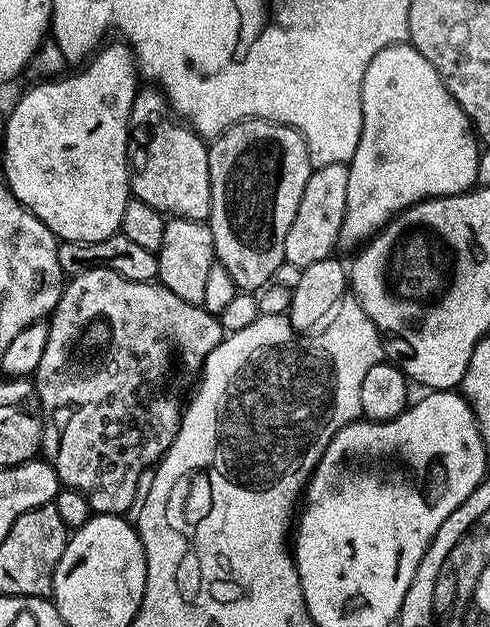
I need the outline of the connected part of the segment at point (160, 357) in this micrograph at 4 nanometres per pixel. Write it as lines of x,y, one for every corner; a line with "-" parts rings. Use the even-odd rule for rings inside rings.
88,269
84,273
73,276
63,286
62,296
58,298
48,322
48,345
44,345
44,357
40,357
40,365
34,370
32,382
38,394
38,407
42,420
42,449
41,454
46,462
58,475
63,488
79,491
88,501
91,512
99,515
121,515
132,505
132,497
136,497
136,489
140,485
140,477
145,471
151,470
166,456
166,450
172,445
176,433
180,429
180,421
184,410
183,400
178,400
172,392
166,388
166,374
170,371
170,349
174,346
178,350
178,359
188,370
197,372
205,363
208,353
216,349
216,345
222,342
224,332
219,316
213,315
205,307
197,307
188,301
180,301
176,293
172,293
161,283
141,283
140,281
128,281
120,277
120,273
112,273
108,269

